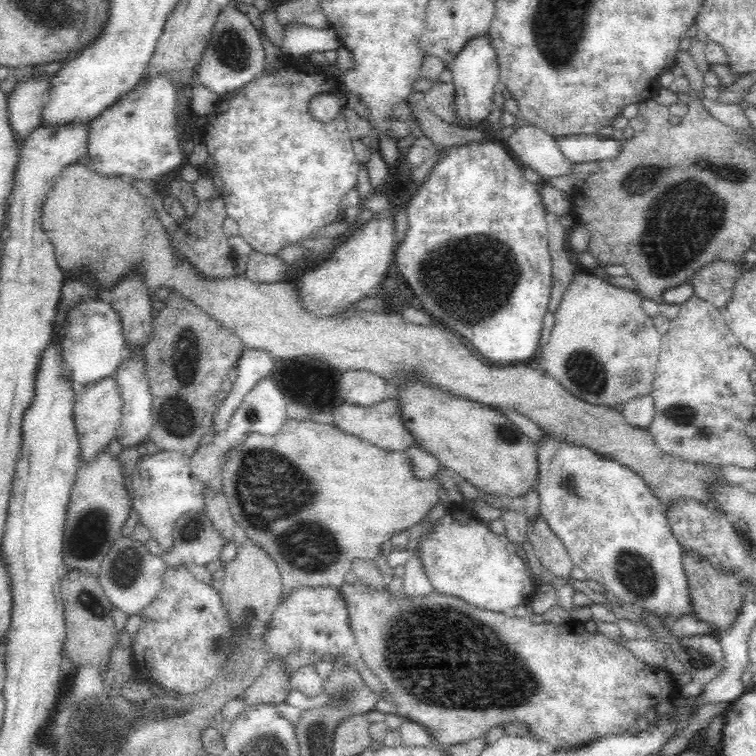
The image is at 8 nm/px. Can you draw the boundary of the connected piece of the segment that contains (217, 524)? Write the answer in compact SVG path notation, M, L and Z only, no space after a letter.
M206 489L202 490L204 494L204 503L206 503L206 510L211 525L214 526L214 530L219 532L219 535L229 543L233 540L234 528L236 524L232 513L230 512L228 501L225 495L211 496L210 492Z

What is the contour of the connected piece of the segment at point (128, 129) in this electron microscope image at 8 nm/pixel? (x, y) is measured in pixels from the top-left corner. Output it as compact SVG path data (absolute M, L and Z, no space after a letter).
M154 77L148 84L134 86L128 94L118 99L110 108L101 112L89 121L87 126L87 156L90 161L86 165L101 177L121 177L127 181L152 180L175 173L187 162L180 143L180 128L175 128L175 86L166 77Z

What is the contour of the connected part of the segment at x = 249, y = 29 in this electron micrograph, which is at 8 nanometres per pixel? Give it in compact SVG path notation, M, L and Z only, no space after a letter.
M234 4L222 7L212 27L209 46L204 50L197 70L200 84L224 97L225 93L243 87L257 78L263 72L266 60L260 35L252 26L250 18L234 8Z

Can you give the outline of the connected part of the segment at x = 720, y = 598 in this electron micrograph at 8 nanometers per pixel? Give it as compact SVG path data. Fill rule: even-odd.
M683 552L682 565L685 566L686 579L689 582L694 616L700 621L707 622L717 634L728 630L744 608L745 594L741 582L734 576L723 576L718 569L712 568L710 564L690 553Z

